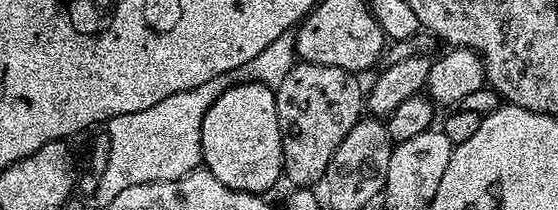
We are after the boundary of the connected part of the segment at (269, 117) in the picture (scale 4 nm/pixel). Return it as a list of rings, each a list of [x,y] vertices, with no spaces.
[[[233,84],[226,88],[209,106],[205,114],[205,122],[201,122],[201,146],[203,147],[203,164],[206,171],[217,178],[217,182],[225,182],[233,190],[267,194],[283,176],[283,135],[277,118],[275,105],[275,89],[264,84]]]

